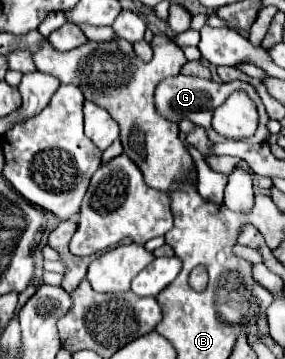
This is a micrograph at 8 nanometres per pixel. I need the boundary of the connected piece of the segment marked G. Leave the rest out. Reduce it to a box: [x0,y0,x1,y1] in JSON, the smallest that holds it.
[155,75,269,143]

